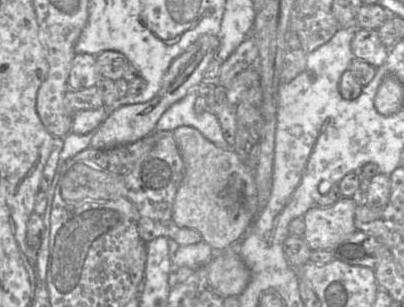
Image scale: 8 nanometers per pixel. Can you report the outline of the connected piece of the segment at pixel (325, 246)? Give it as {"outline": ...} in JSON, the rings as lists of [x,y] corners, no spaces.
{"outline":[[[341,198],[334,205],[321,208],[313,206],[304,215],[305,232],[303,238],[312,250],[331,250],[357,231],[355,225],[355,210],[359,204],[358,199]]]}

